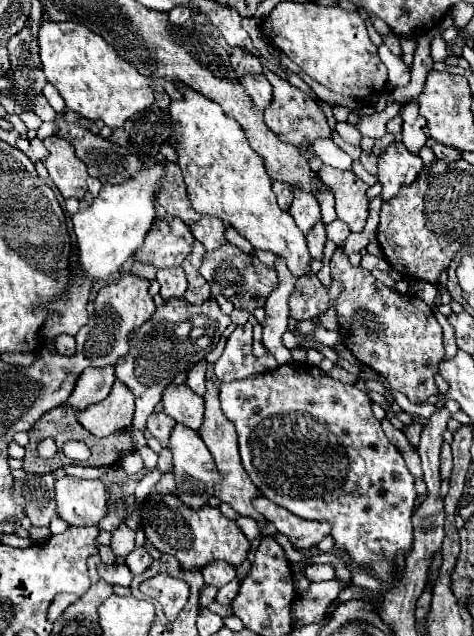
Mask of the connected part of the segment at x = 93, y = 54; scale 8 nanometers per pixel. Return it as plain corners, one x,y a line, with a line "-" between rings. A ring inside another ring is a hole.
43,21
39,27
39,49
41,49
39,55
41,55
45,77
53,87
57,87
69,111
77,111
91,121
101,119
107,127
115,129
115,127
121,127
133,113
143,111
153,103
151,79
147,75
141,75
129,61
119,57
117,51
101,35
93,33
85,25
79,25
73,21
59,21
59,23

